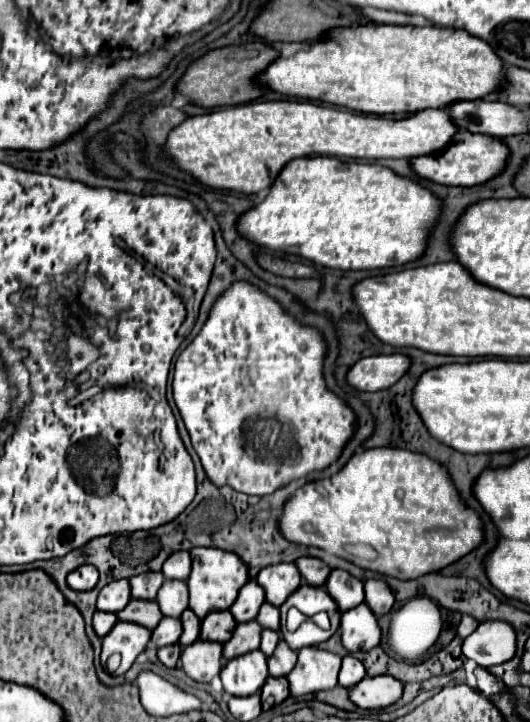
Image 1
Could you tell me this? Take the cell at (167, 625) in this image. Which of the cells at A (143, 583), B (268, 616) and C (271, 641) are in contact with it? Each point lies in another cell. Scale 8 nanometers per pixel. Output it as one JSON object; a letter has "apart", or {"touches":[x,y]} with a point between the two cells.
{"A":"apart","B":"apart","C":"apart"}

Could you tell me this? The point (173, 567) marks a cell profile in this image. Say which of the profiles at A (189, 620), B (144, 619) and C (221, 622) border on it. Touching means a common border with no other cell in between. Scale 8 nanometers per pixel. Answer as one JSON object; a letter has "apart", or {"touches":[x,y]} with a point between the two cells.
{"A":"apart","B":"apart","C":"apart"}

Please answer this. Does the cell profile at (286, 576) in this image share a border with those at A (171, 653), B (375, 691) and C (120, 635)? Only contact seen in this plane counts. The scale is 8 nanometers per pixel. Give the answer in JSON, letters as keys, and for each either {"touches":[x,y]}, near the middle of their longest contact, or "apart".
{"A":"apart","B":"apart","C":"apart"}

